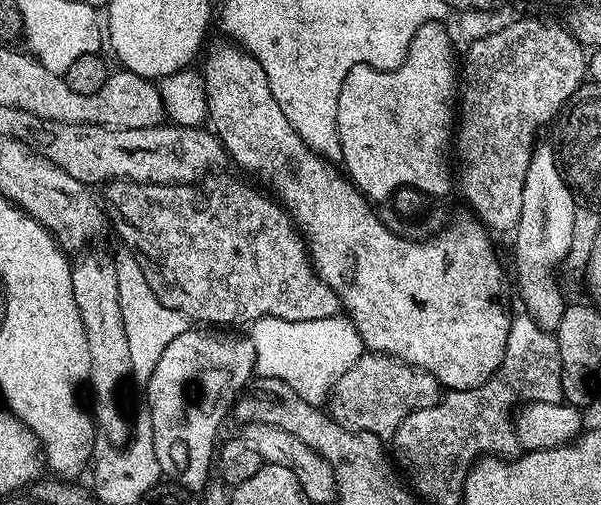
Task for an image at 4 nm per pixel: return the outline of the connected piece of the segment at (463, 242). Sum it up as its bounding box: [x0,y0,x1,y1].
[201,42,513,391]

